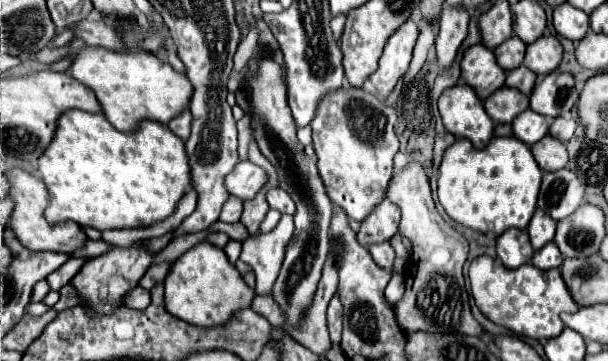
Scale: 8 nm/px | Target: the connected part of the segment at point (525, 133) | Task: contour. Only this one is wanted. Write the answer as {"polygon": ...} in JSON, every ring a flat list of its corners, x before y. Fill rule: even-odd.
{"polygon":[[530,108,524,110,520,116,516,116,516,120,512,122,514,136,528,146,544,138,548,134,548,128,550,128,550,120,546,116,540,116,538,112,532,112]]}

